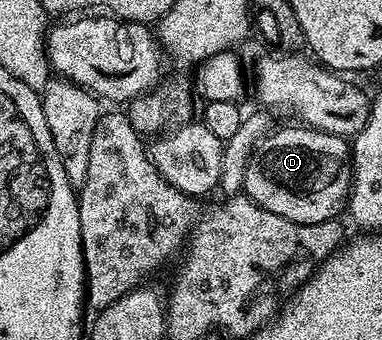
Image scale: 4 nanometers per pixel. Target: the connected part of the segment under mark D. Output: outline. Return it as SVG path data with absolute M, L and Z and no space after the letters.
M309 127L297 128L275 128L255 145L246 161L245 169L240 173L242 185L246 188L243 189L245 196L264 207L264 211L272 211L272 215L292 219L292 223L311 225L333 221L339 216L341 209L343 212L347 208L350 184L354 181L351 142L345 137L337 137L335 133L325 133Z

